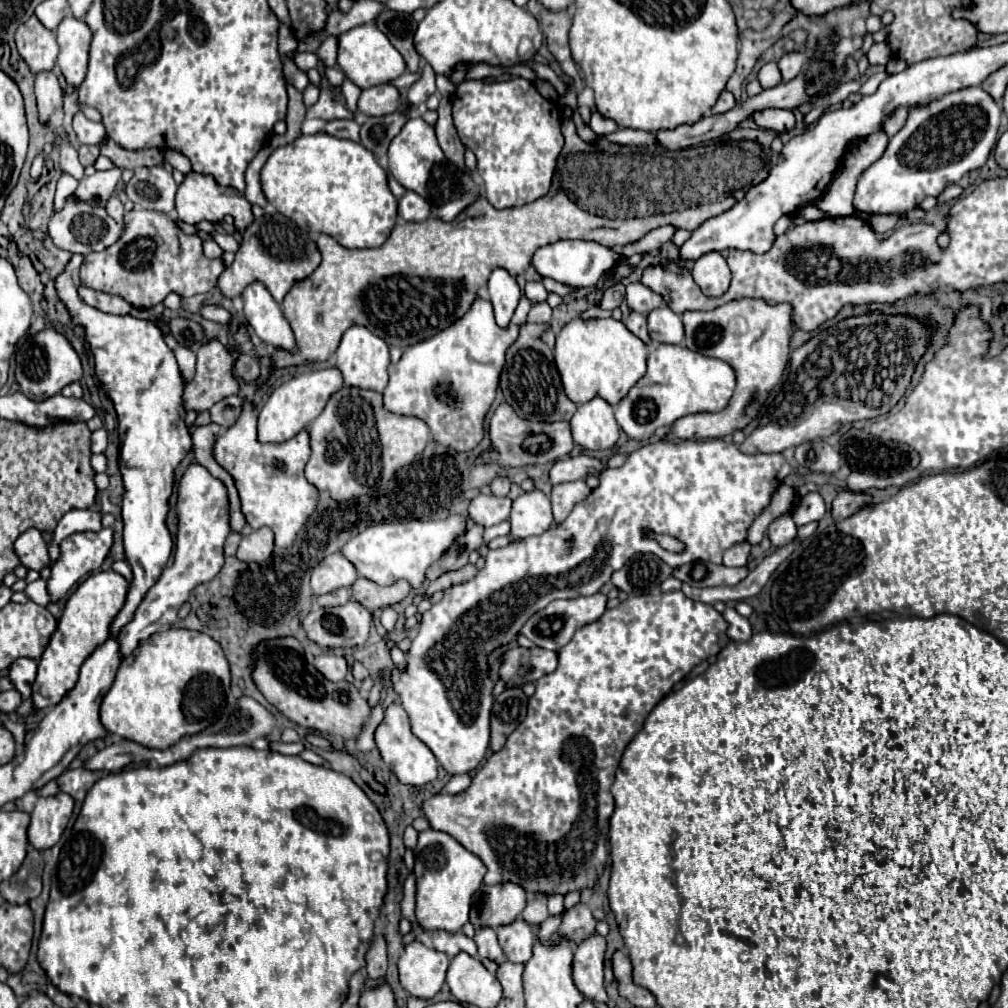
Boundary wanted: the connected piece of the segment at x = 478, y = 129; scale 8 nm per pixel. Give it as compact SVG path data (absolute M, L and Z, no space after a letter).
M515 77L511 81L485 83L483 79L463 81L451 97L453 123L459 139L477 155L477 171L485 181L485 197L495 209L521 207L543 197L551 187L557 157L563 149L561 135L561 107L539 95L533 81Z

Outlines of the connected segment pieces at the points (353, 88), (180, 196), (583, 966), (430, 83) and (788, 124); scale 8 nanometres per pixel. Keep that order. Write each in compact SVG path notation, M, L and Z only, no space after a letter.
M345 77L343 85L341 85L341 91L343 91L345 99L347 99L347 109L349 109L349 111L357 111L357 99L359 99L359 95L361 95L361 89Z
M195 171L187 173L185 181L179 185L177 197L175 197L175 209L179 213L179 219L185 223L191 223L191 225L195 225L203 219L217 223L217 221L223 221L225 215L231 215L237 231L243 231L243 227L247 227L247 223L251 223L251 219L253 219L251 203L243 195L239 195L233 189L227 189L227 193L225 193L225 189L221 189L211 175L201 175Z
M595 933L581 941L573 957L573 981L591 1001L607 1003L607 993L603 989L603 957L605 939L601 935Z
M425 63L423 69L421 69L421 77L407 89L407 99L411 99L411 105L421 105L435 91L437 91L435 71L433 71L433 67L429 63Z
M771 109L771 111L759 111L753 115L753 121L767 131L775 131L779 135L791 131L795 127L795 115L787 109Z

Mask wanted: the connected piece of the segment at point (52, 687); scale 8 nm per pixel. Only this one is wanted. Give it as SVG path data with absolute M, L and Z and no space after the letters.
M113 569L89 575L73 591L73 595L65 603L65 611L63 611L63 617L59 619L57 631L53 633L39 661L39 671L33 687L35 709L43 709L59 703L75 687L83 661L93 653L93 649L97 649L109 639L111 623L121 611L127 591L129 591L129 583Z

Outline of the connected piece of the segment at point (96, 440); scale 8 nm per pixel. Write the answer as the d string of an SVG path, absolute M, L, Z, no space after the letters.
M97 429L91 433L91 451L93 453L103 453L107 447L107 433L103 429Z

